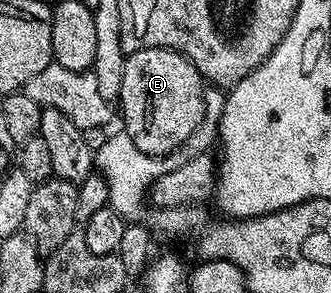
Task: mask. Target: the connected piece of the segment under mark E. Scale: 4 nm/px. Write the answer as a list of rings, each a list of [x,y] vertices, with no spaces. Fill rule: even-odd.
[[[145,48],[125,57],[125,72],[121,72],[121,92],[117,106],[123,109],[122,129],[133,140],[133,144],[141,152],[163,160],[166,154],[183,146],[195,134],[195,129],[203,122],[203,86],[205,79],[197,72],[197,68],[183,54],[165,48]]]

